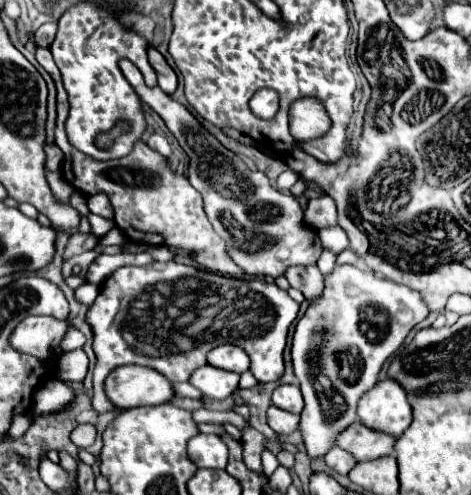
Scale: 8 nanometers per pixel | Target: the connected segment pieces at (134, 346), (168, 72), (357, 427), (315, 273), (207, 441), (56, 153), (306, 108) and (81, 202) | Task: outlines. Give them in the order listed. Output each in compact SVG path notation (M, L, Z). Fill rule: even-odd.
M154 262L150 266L144 266L144 268L138 268L138 266L122 266L118 268L110 278L106 278L102 284L100 284L100 294L96 298L96 302L92 304L92 308L88 310L86 314L86 324L92 328L94 332L94 350L96 350L96 376L94 376L94 396L92 396L92 406L94 410L100 414L100 412L108 412L108 410L114 410L114 406L110 404L110 400L106 398L104 394L104 378L110 374L110 370L118 368L118 366L124 366L124 364L140 364L140 366L148 366L148 368L154 368L158 370L162 376L166 376L170 382L186 382L190 378L190 374L200 368L202 364L206 364L206 354L216 348L216 346L222 346L222 344L234 344L234 346L240 346L248 358L250 358L250 370L254 372L256 380L258 382L276 382L280 380L280 376L284 374L284 360L282 360L282 352L286 348L286 336L288 336L288 328L290 324L294 322L294 318L298 316L298 310L300 310L300 304L296 300L292 300L286 290L280 290L276 284L268 284L264 282L262 278L252 278L252 280L246 280L246 278L232 278L232 276L222 276L222 274L216 274L216 272L208 272L208 270L200 270L192 264L180 264L180 262Z
M148 48L148 58L150 58L152 68L154 68L156 74L158 74L158 86L167 94L174 93L178 80L176 80L174 70L172 70L172 68L168 66L168 62L164 60L164 56L162 56L156 48Z
M354 422L344 432L340 432L340 436L336 438L336 446L350 452L358 462L364 462L392 454L394 438L364 428L360 422Z
M316 264L314 266L292 266L292 268L288 268L288 272L284 276L292 288L300 290L306 296L306 300L320 296L320 292L322 292L322 278L324 276Z
M196 434L188 442L188 458L198 468L224 470L228 462L228 448L216 434Z
M45 144L44 150L47 156L46 167L52 171L59 171L64 162L63 152L55 144Z
M300 98L292 102L290 112L294 112L294 138L298 142L320 138L330 128L330 118L326 114L326 108L316 98Z
M74 190L74 194L72 194L72 198L70 198L70 206L74 206L80 214L84 214L84 216L88 216L90 214L90 208L88 208L88 204L86 204L86 196L82 196L80 192L76 192Z

